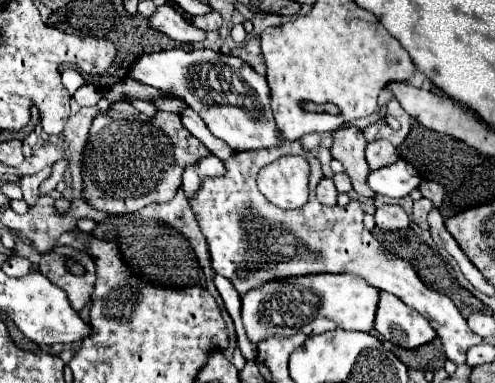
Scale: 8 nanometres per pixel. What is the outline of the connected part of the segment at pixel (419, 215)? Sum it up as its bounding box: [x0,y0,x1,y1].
[412,199,432,229]

